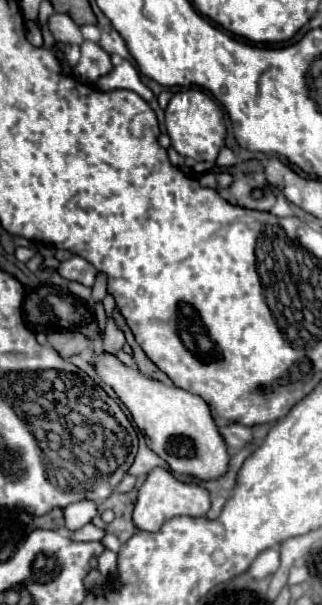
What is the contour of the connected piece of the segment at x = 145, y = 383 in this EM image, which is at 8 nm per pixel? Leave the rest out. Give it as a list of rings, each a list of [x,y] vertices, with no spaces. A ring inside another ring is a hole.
[[[95,353],[91,361],[101,379],[109,387],[113,387],[117,397],[129,409],[135,425],[145,435],[149,449],[155,451],[173,473],[189,475],[201,481],[213,481],[227,473],[231,459],[229,449],[219,433],[219,427],[211,417],[209,405],[201,397],[177,387],[167,387],[161,381],[149,379],[141,375],[137,369],[125,367],[117,357],[107,353]]]

